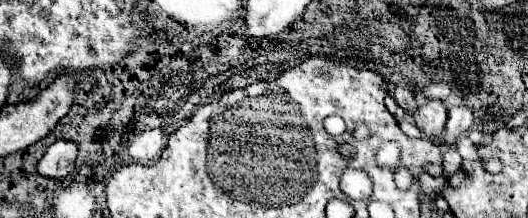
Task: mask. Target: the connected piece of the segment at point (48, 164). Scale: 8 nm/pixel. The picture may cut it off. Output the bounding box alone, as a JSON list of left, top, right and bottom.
[37,140,77,178]

